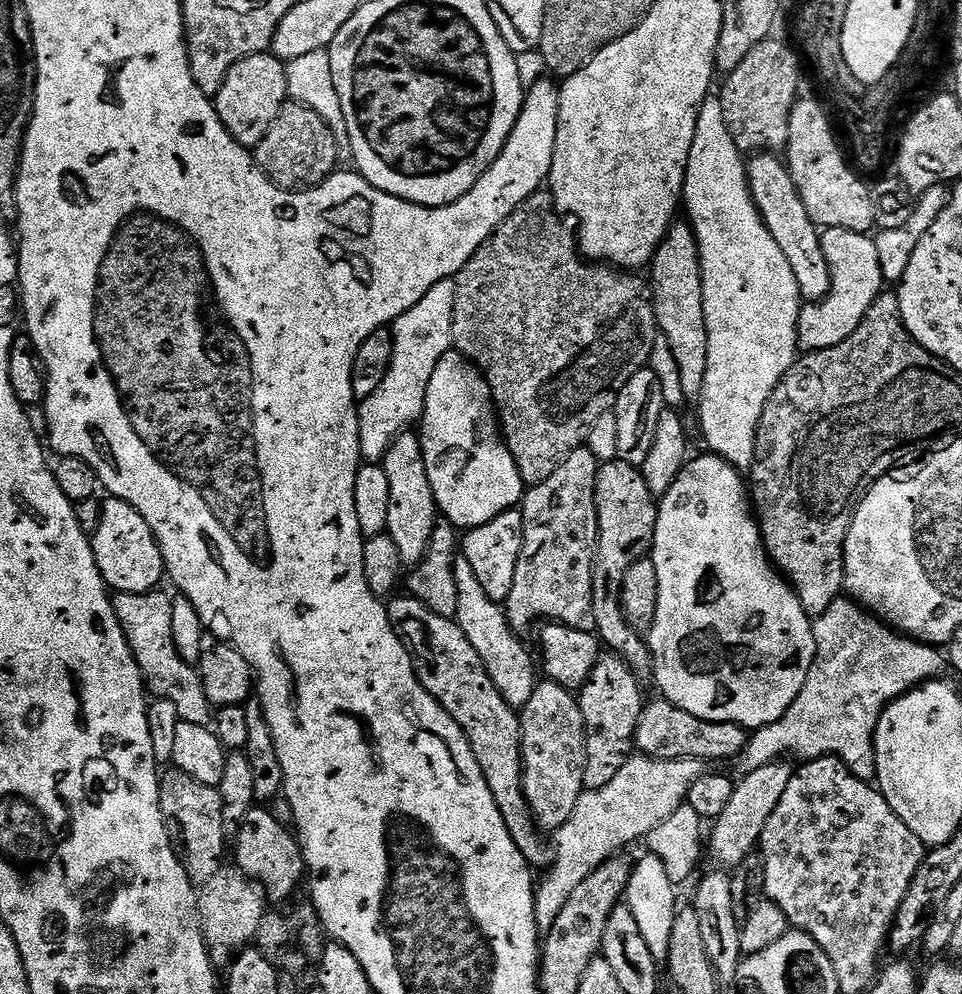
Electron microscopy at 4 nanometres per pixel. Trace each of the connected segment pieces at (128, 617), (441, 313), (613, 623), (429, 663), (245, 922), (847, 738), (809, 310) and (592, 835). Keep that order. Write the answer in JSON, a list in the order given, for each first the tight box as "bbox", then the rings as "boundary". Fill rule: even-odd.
[{"bbox":[112,590,214,726],"boundary":[[[164,590],[146,594],[118,592],[115,593],[112,605],[130,642],[134,658],[142,670],[147,691],[157,700],[174,702],[183,723],[208,726],[213,723],[214,709],[206,698],[199,671],[193,665],[187,664],[174,644],[172,601],[173,597],[167,596]]]},{"bbox":[358,279,456,464],"boundary":[[[455,279],[443,280],[434,285],[422,298],[422,302],[418,302],[410,310],[406,310],[406,314],[402,314],[398,319],[391,324],[392,337],[394,338],[394,358],[390,362],[390,370],[386,374],[386,378],[382,382],[382,386],[378,386],[378,390],[374,390],[374,394],[370,394],[370,398],[359,401],[358,411],[360,417],[358,418],[358,434],[360,435],[360,455],[369,464],[380,464],[384,456],[390,450],[392,443],[398,439],[404,432],[409,431],[419,421],[424,414],[424,407],[426,406],[426,390],[430,386],[430,378],[434,378],[434,370],[438,370],[438,362],[442,362],[442,354],[453,351],[454,345],[452,343],[452,335],[454,334],[454,294],[456,293]]]},{"bbox":[594,459,658,678],"boundary":[[[622,459],[606,460],[601,463],[596,475],[596,509],[598,510],[598,542],[594,562],[594,622],[595,635],[599,636],[603,647],[609,653],[621,656],[634,674],[641,678],[651,677],[652,652],[647,639],[630,626],[622,610],[623,583],[626,570],[634,562],[645,559],[652,551],[656,523],[658,522],[657,497],[646,486],[639,467]]]},{"bbox":[386,594,550,865],"boundary":[[[408,594],[404,596],[393,597],[386,607],[394,632],[412,655],[412,665],[420,685],[464,731],[464,737],[490,786],[490,794],[494,794],[494,802],[506,822],[506,830],[510,830],[510,838],[514,838],[514,846],[518,846],[529,865],[547,865],[550,860],[549,845],[548,848],[544,845],[545,837],[538,831],[524,797],[524,759],[520,749],[517,709],[511,708],[506,698],[502,698],[482,658],[478,658],[478,650],[470,646],[470,638],[462,633],[455,619],[434,614],[421,600]]]},{"bbox":[198,866,270,970],"boundary":[[[225,866],[218,874],[214,874],[214,878],[199,885],[198,899],[200,925],[213,965],[220,970],[227,969],[237,954],[255,941],[258,926],[262,926],[262,918],[270,908],[268,894],[257,880],[247,876],[239,868]]]},{"bbox":[738,598,946,781],"boundary":[[[841,598],[828,607],[812,622],[816,657],[810,674],[806,674],[806,686],[794,698],[786,714],[778,722],[757,728],[749,735],[743,752],[738,757],[741,773],[758,770],[758,766],[777,763],[781,758],[797,756],[797,761],[807,762],[820,756],[837,756],[858,778],[871,781],[876,774],[876,723],[880,714],[899,696],[941,675],[946,660],[939,647],[921,644],[920,641],[903,635],[883,620],[872,615],[867,608],[851,598]]]},{"bbox":[798,228,886,353],"boundary":[[[826,228],[820,233],[822,254],[830,266],[830,290],[826,298],[808,302],[801,307],[798,318],[798,345],[805,353],[821,352],[846,342],[866,318],[870,306],[885,291],[886,281],[882,264],[878,262],[878,246],[871,235],[854,230]]]},{"bbox":[536,754,706,930],"boundary":[[[633,754],[609,784],[598,790],[584,791],[578,798],[570,818],[566,818],[564,825],[554,833],[556,848],[554,844],[554,855],[547,869],[549,872],[545,874],[541,884],[539,881],[536,888],[536,925],[542,930],[550,929],[569,901],[570,894],[606,861],[628,850],[624,848],[630,847],[635,840],[643,841],[654,830],[654,826],[662,826],[662,822],[666,822],[666,818],[674,814],[674,810],[684,805],[690,786],[694,786],[694,782],[699,776],[705,775],[705,772],[706,764],[702,760],[656,760],[653,756]]]}]

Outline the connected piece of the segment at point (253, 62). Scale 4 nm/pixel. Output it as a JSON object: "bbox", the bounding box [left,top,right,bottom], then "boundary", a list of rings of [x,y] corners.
{"bbox":[214,54,288,150],"boundary":[[[261,54],[248,56],[235,64],[230,74],[226,74],[214,103],[222,126],[226,126],[226,130],[240,145],[252,150],[258,142],[262,142],[262,138],[266,138],[274,118],[278,118],[288,99],[285,61],[278,59],[275,54]]]}

